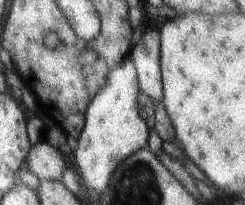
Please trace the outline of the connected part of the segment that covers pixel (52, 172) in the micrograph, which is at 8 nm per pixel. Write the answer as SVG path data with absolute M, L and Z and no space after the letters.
M44 139L32 146L28 156L28 166L29 170L42 181L45 179L61 181L65 176L67 162L59 147Z

